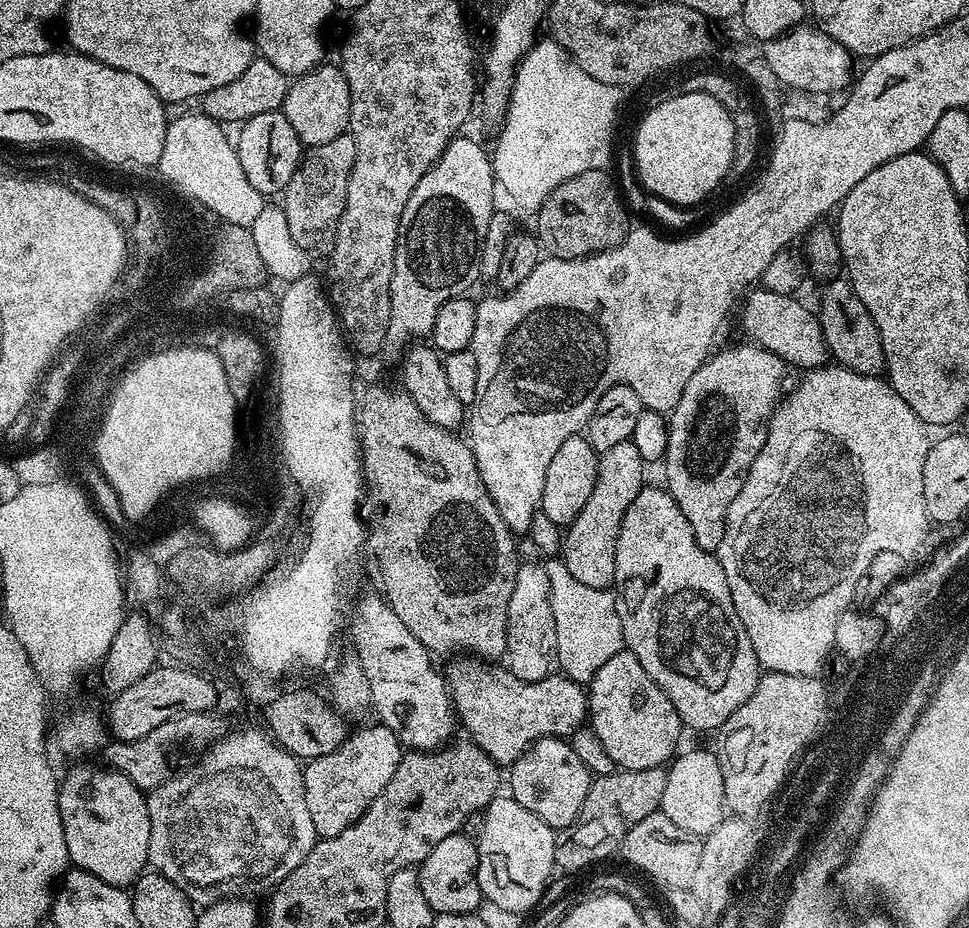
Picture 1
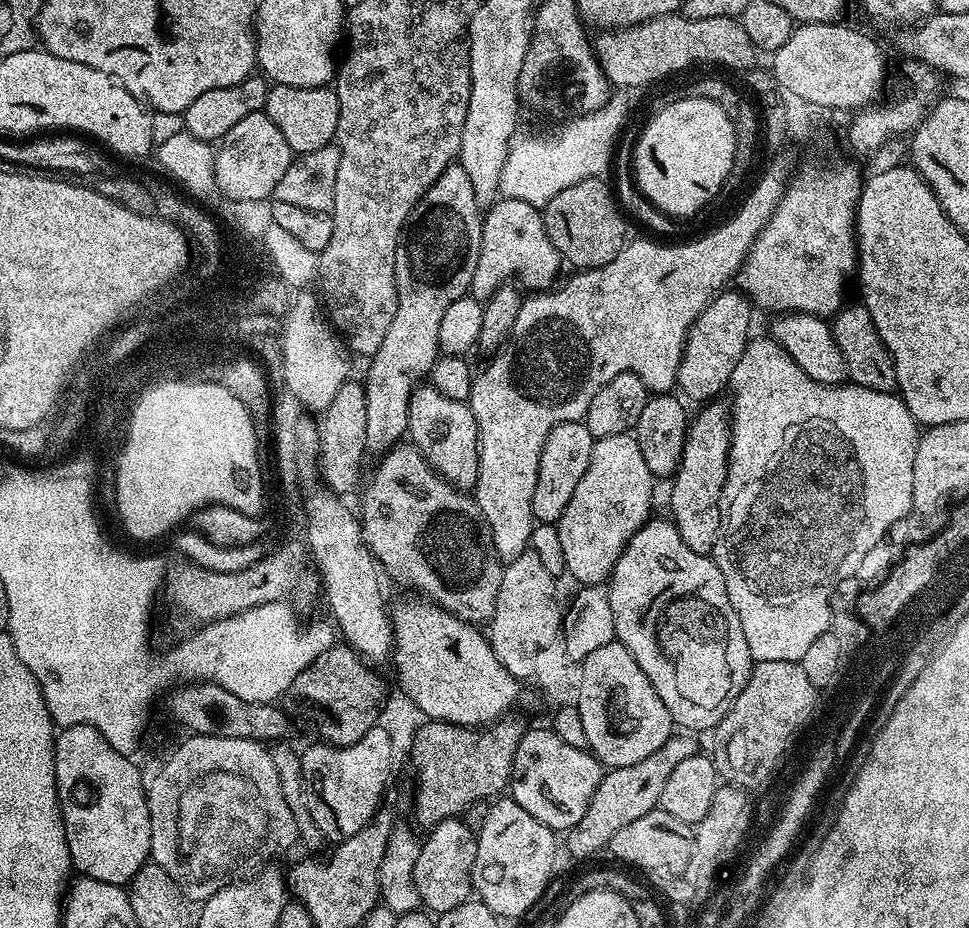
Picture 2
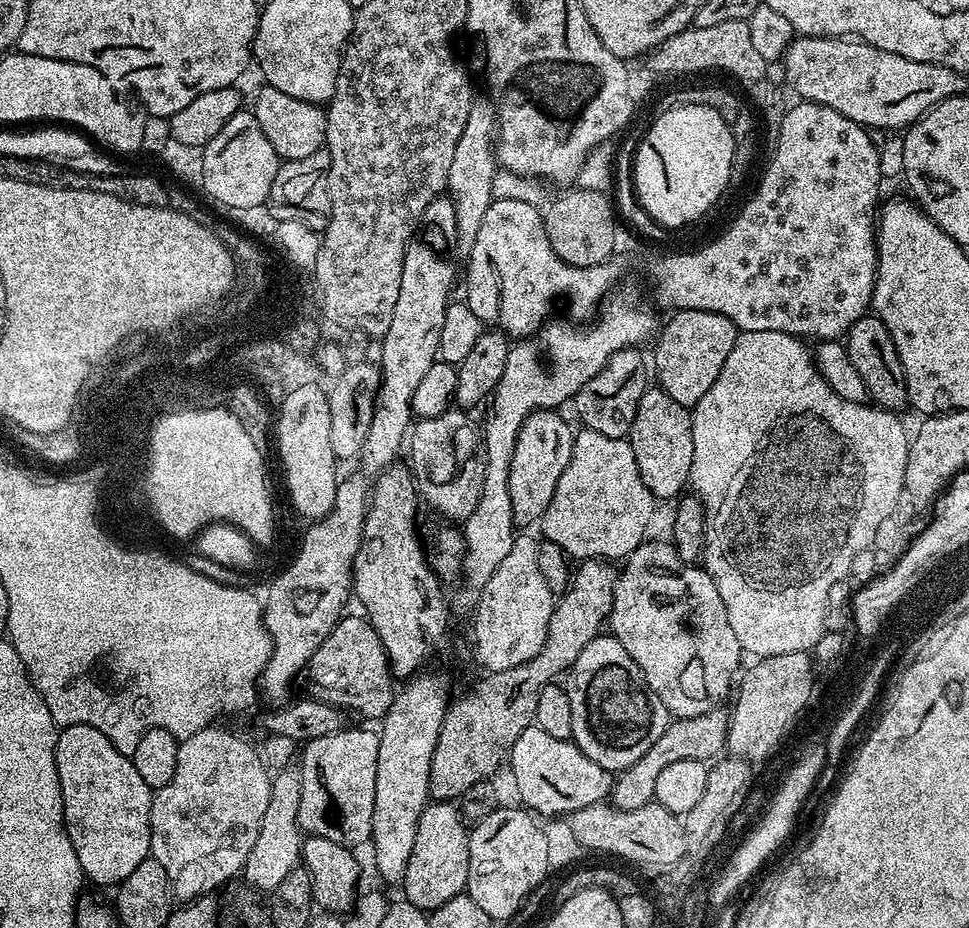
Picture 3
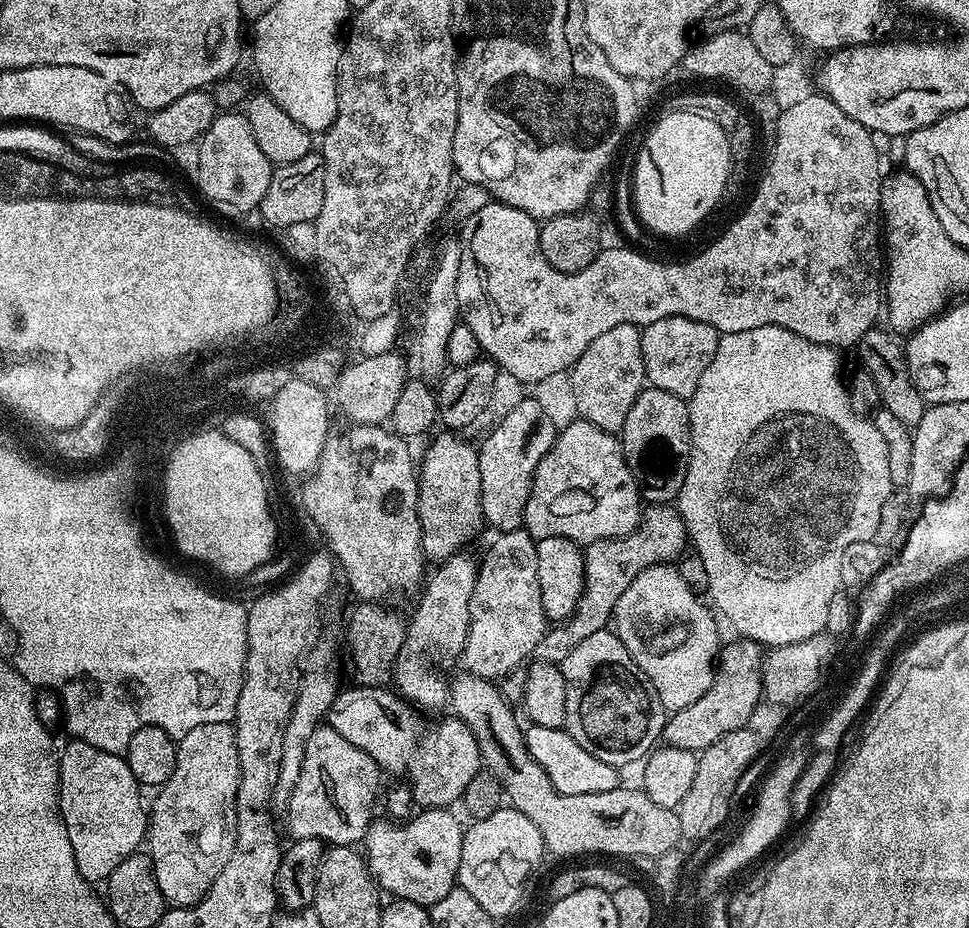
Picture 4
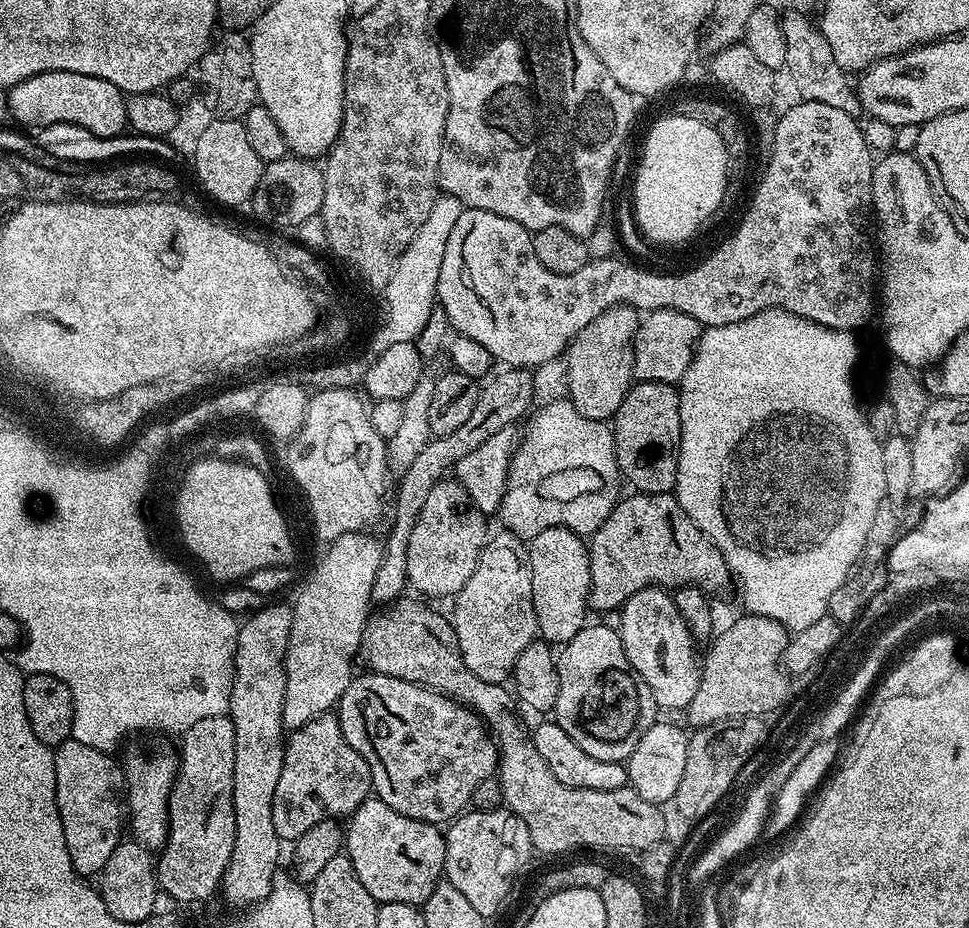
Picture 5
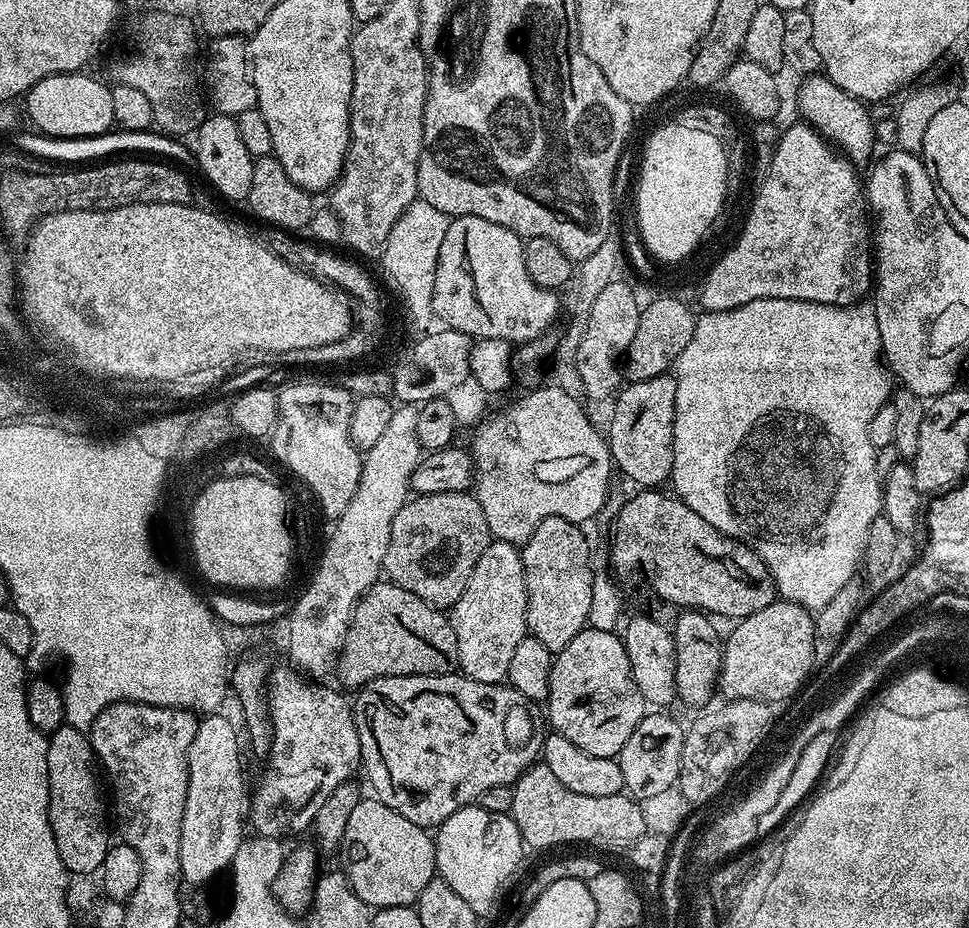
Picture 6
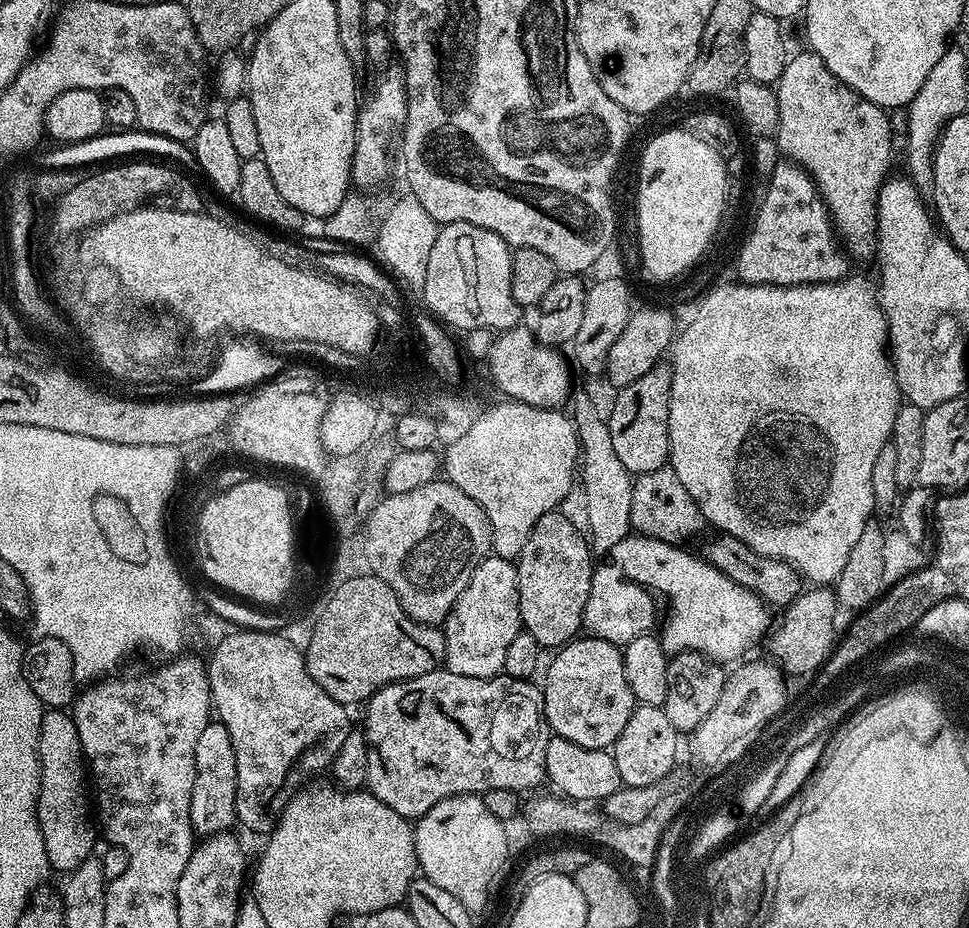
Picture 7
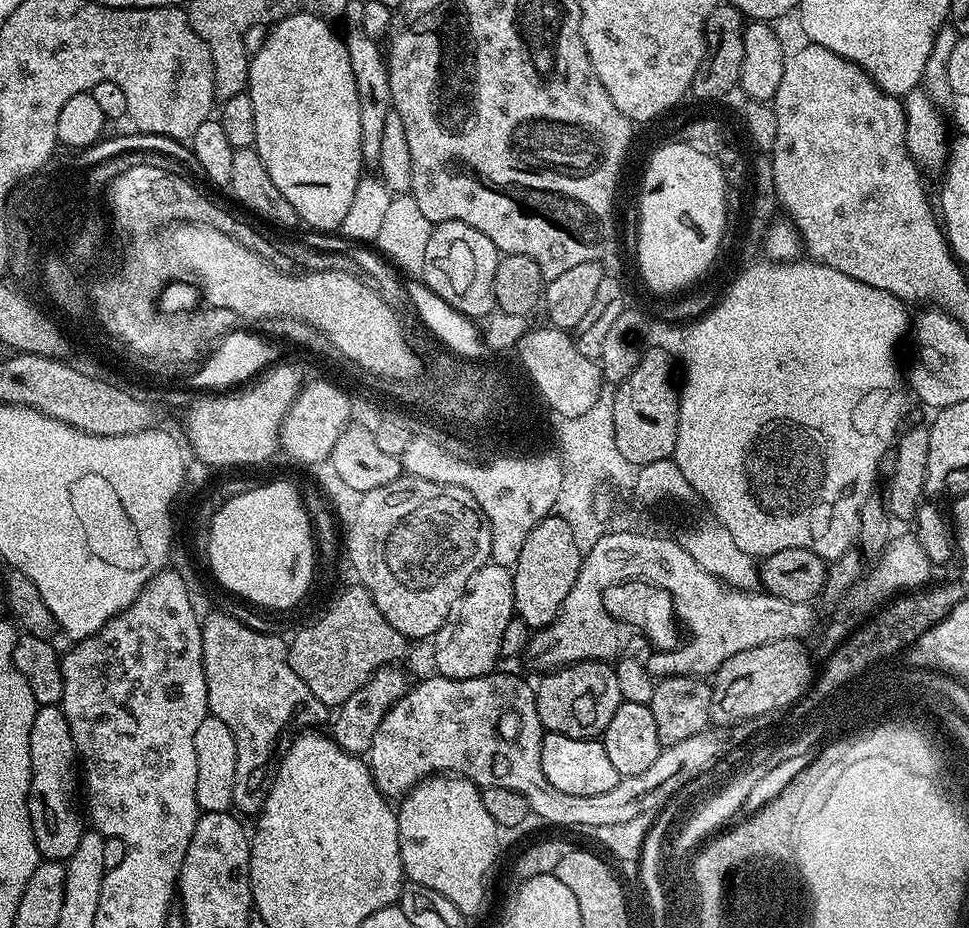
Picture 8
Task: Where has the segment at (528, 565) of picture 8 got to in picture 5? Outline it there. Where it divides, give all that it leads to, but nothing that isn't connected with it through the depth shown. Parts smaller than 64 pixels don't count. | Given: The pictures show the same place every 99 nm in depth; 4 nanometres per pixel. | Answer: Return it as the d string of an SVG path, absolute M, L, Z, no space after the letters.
M569 528L542 530L528 544L528 565L534 590L534 614L539 639L563 646L578 634L590 616L590 558L585 537Z

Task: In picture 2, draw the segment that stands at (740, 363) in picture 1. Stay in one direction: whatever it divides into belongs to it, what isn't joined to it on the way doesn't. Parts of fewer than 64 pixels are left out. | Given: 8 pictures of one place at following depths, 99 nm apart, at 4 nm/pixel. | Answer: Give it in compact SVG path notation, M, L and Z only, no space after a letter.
M708 402L697 416L691 417L688 433L684 439L684 449L680 465L676 467L675 476L671 477L672 493L668 496L668 504L672 507L670 519L676 525L678 534L682 534L682 542L694 550L694 554L709 555L720 533L720 506L724 499L724 483L728 481L728 451L732 445L732 422L730 408L727 403Z

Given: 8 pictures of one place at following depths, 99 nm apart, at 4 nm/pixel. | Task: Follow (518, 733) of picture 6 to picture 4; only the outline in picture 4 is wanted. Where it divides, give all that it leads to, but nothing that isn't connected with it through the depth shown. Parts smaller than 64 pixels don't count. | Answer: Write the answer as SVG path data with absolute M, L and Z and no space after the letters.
M341 687L326 717L327 727L334 729L346 742L354 742L381 770L405 772L412 799L421 809L448 808L455 805L466 790L470 778L482 770L478 742L458 718L444 720L424 729L416 721L417 713L395 691L381 687Z

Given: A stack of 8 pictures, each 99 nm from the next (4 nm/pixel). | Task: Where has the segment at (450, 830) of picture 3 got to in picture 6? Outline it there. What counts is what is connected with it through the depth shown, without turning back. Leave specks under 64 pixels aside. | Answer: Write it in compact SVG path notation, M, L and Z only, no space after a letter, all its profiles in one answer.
M362 798L358 806L354 806L354 814L350 814L344 827L342 848L345 848L342 868L350 877L352 890L372 910L415 905L422 890L426 890L426 882L437 875L436 842L429 829L419 828L417 824L402 818L402 814L390 810L381 800L375 798Z

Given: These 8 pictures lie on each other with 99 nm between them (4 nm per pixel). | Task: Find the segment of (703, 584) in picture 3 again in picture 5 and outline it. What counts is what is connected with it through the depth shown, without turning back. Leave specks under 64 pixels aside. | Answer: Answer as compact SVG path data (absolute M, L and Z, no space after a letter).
M644 588L627 600L619 613L618 631L626 658L630 658L630 666L644 679L646 686L650 686L657 709L687 709L694 690L698 690L702 664L698 652L696 656L697 641L693 640L692 631L677 610L675 599L663 588Z

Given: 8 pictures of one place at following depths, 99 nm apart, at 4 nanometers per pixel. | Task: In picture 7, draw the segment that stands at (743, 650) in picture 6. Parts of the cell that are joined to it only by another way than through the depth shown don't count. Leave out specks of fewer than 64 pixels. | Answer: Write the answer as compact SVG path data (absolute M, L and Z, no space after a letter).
M812 586L801 591L800 595L783 609L784 617L775 621L766 645L772 651L771 659L789 677L816 674L832 655L832 649L838 640L836 632L836 593L828 586Z

